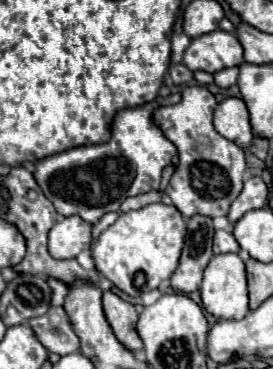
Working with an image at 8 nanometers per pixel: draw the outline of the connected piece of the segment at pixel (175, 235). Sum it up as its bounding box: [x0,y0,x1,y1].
[93,204,185,296]

